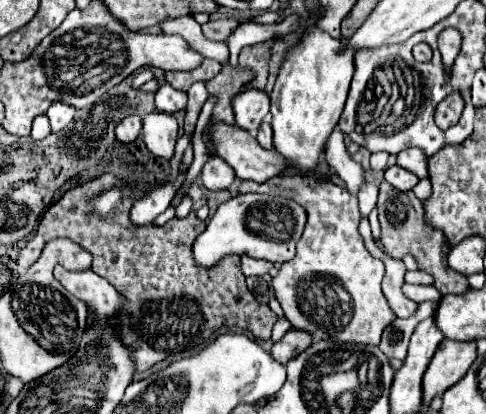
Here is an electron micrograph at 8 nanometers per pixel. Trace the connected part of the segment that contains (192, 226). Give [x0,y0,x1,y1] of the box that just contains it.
[18,175,278,371]

